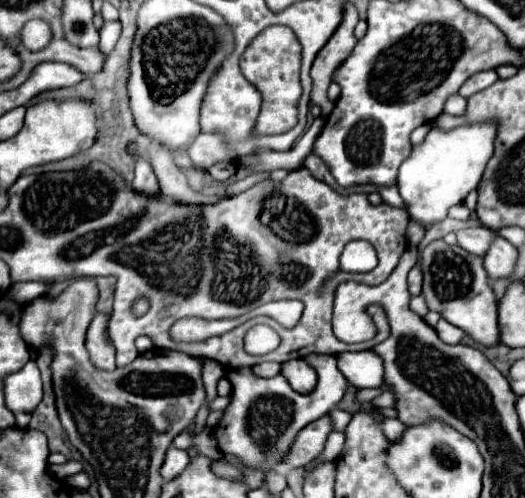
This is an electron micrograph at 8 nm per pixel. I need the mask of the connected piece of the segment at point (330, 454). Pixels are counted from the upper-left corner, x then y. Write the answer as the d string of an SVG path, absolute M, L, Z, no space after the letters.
M333 431L333 433L327 437L327 443L325 443L325 449L321 451L321 455L317 455L317 457L309 463L309 469L315 469L315 467L321 465L321 463L333 461L333 459L339 455L339 451L343 449L343 439L345 439L343 433L335 433L335 431Z

